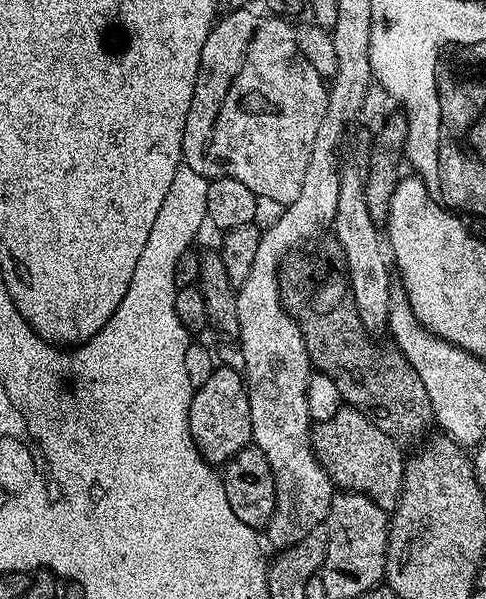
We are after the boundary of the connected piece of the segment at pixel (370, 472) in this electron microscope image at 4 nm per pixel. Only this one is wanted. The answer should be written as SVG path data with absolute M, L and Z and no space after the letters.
M342 405L331 421L316 424L311 434L313 457L323 465L333 484L341 491L366 495L386 513L395 510L401 496L407 455L401 452L402 444L394 436L383 433L363 413L348 405Z

